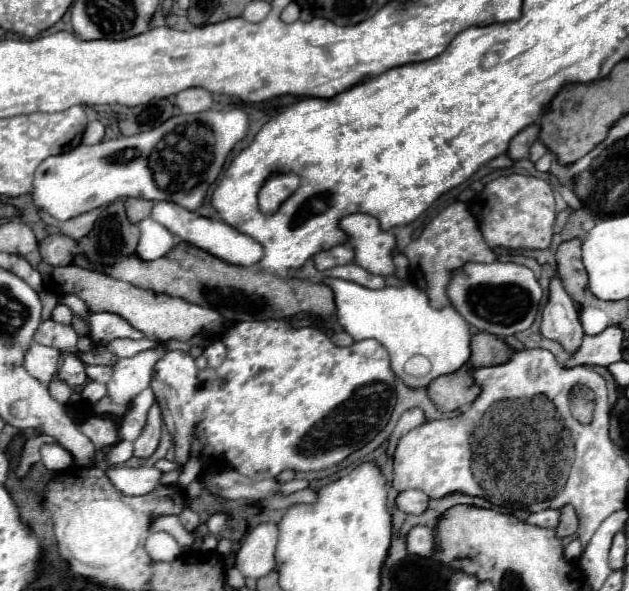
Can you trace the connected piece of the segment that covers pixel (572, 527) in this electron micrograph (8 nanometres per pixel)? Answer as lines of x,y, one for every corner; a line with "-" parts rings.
564,506
562,508
562,516
560,516
560,524
556,528
558,538
566,538
566,536
574,536
578,530
578,518
572,506

